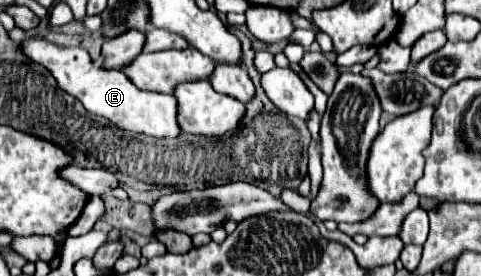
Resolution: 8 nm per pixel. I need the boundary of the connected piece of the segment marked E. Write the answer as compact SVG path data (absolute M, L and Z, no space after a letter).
M35 34L27 40L23 40L21 50L25 52L25 56L29 60L45 66L57 80L59 88L63 92L75 96L87 108L87 112L111 120L121 130L143 132L143 134L155 136L155 138L177 136L179 124L177 124L175 96L139 90L127 80L127 76L121 70L107 70L103 66L95 66L91 62L91 56L87 50L57 46L49 40L45 40L41 34Z

